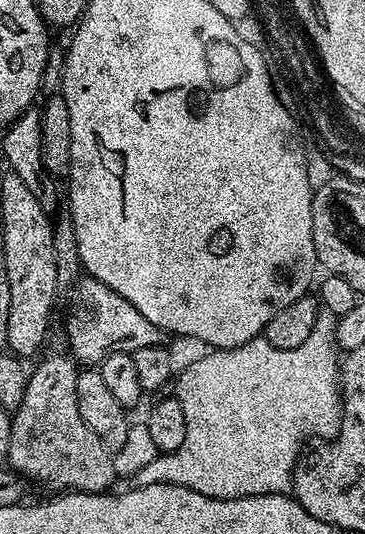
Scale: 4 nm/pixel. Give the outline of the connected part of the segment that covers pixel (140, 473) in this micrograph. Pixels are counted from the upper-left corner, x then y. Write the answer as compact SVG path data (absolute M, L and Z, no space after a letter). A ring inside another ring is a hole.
M324 309L318 310L315 329L311 329L311 337L307 337L307 341L303 341L303 345L299 345L299 349L286 351L283 357L273 357L277 359L245 359L245 353L247 353L245 347L232 347L230 351L209 349L204 352L206 355L199 356L194 363L187 364L182 371L180 368L175 379L175 387L177 383L175 398L179 401L179 405L183 405L183 417L187 417L187 434L183 436L183 445L179 445L179 449L174 451L158 454L153 457L157 459L143 464L133 475L132 486L146 487L160 483L183 485L187 489L195 489L195 493L203 493L203 497L211 497L212 499L238 499L252 495L279 495L288 492L293 485L293 469L303 454L301 446L308 439L332 441L336 439L337 432L341 430L341 380L339 378L339 348L337 345L338 318L339 316L333 312Z

